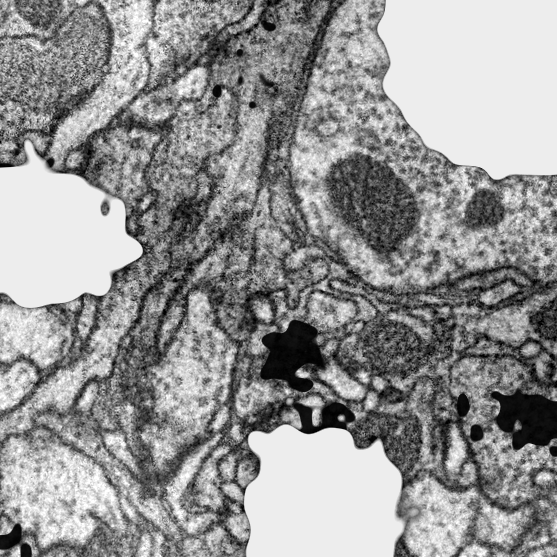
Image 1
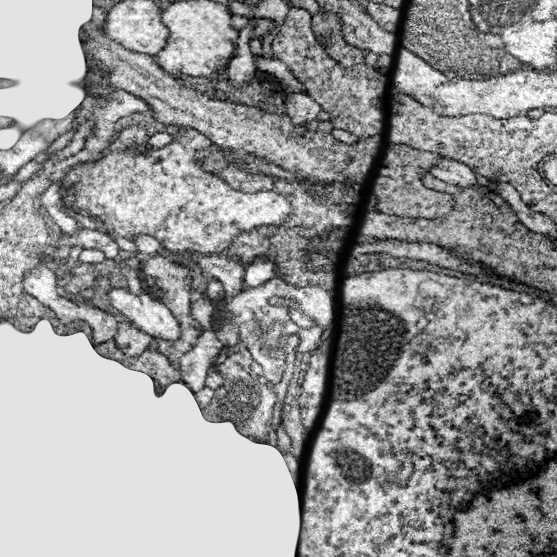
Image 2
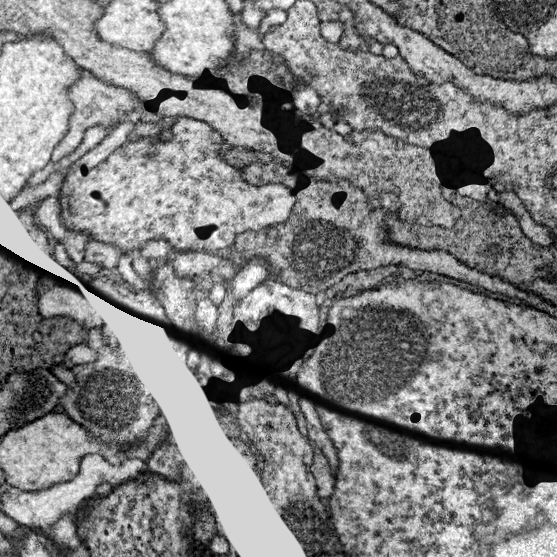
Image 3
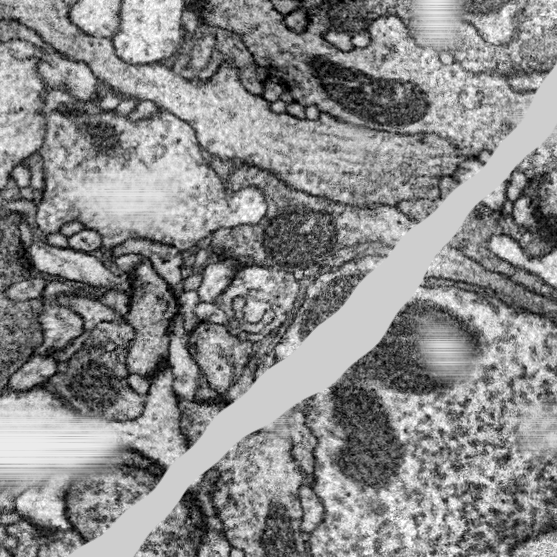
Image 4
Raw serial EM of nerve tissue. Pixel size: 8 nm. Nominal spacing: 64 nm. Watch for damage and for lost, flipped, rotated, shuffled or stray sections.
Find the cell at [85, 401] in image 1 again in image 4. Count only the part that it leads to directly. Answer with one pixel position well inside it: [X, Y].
[57, 71]

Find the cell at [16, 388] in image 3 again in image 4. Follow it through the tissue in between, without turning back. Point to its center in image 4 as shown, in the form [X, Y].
[37, 370]

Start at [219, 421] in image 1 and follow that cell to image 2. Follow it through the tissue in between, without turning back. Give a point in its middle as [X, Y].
[149, 246]

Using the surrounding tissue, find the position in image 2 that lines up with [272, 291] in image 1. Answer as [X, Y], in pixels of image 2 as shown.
[282, 277]

